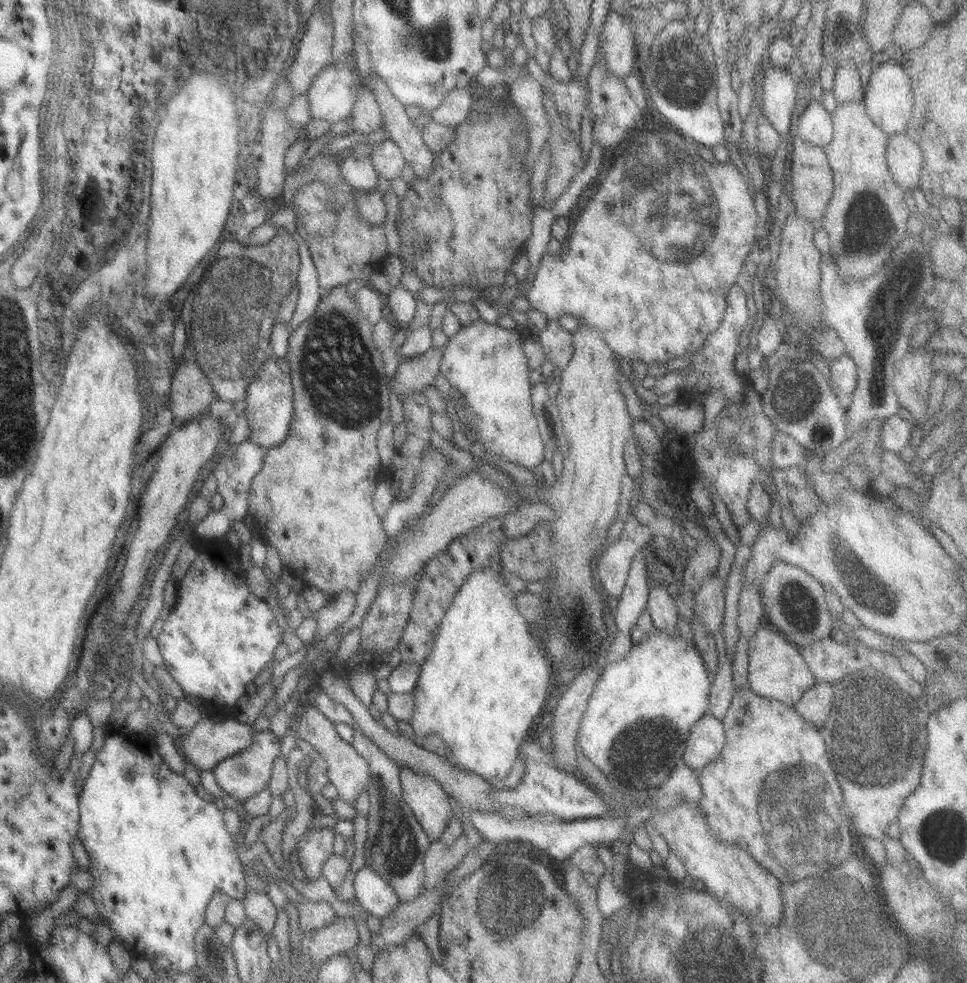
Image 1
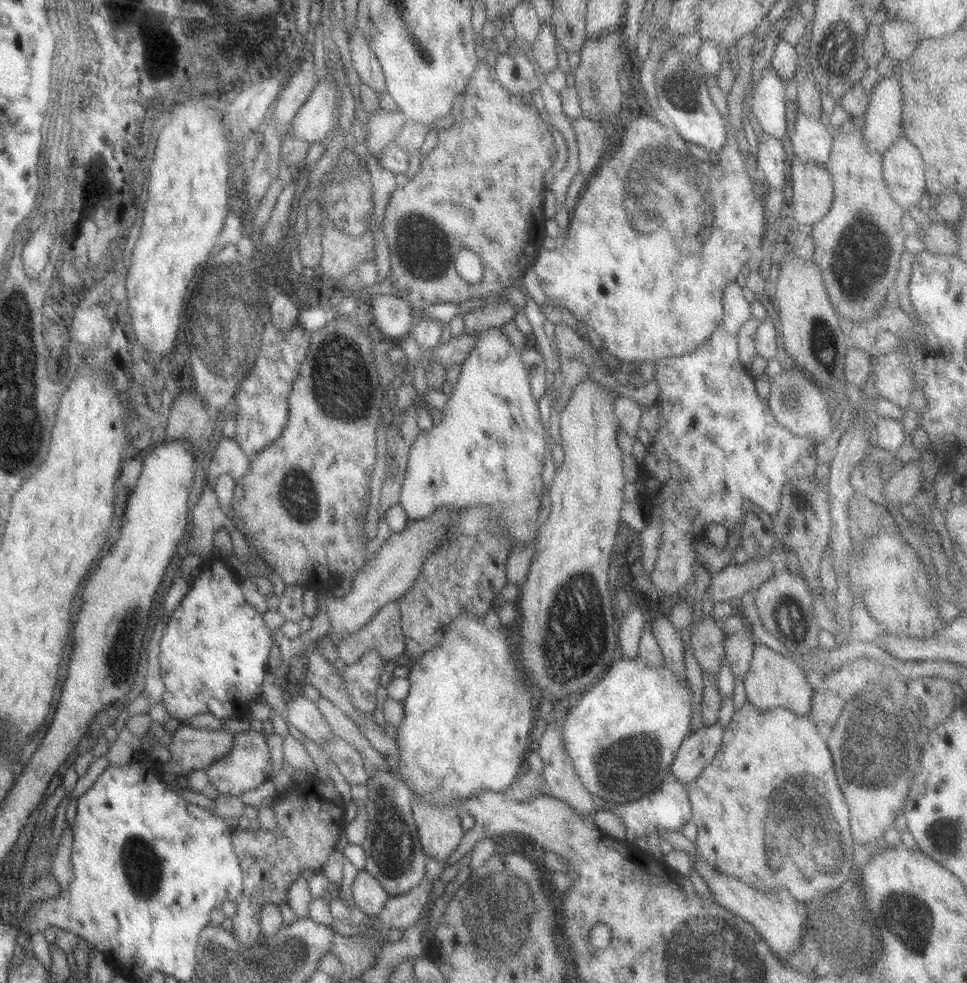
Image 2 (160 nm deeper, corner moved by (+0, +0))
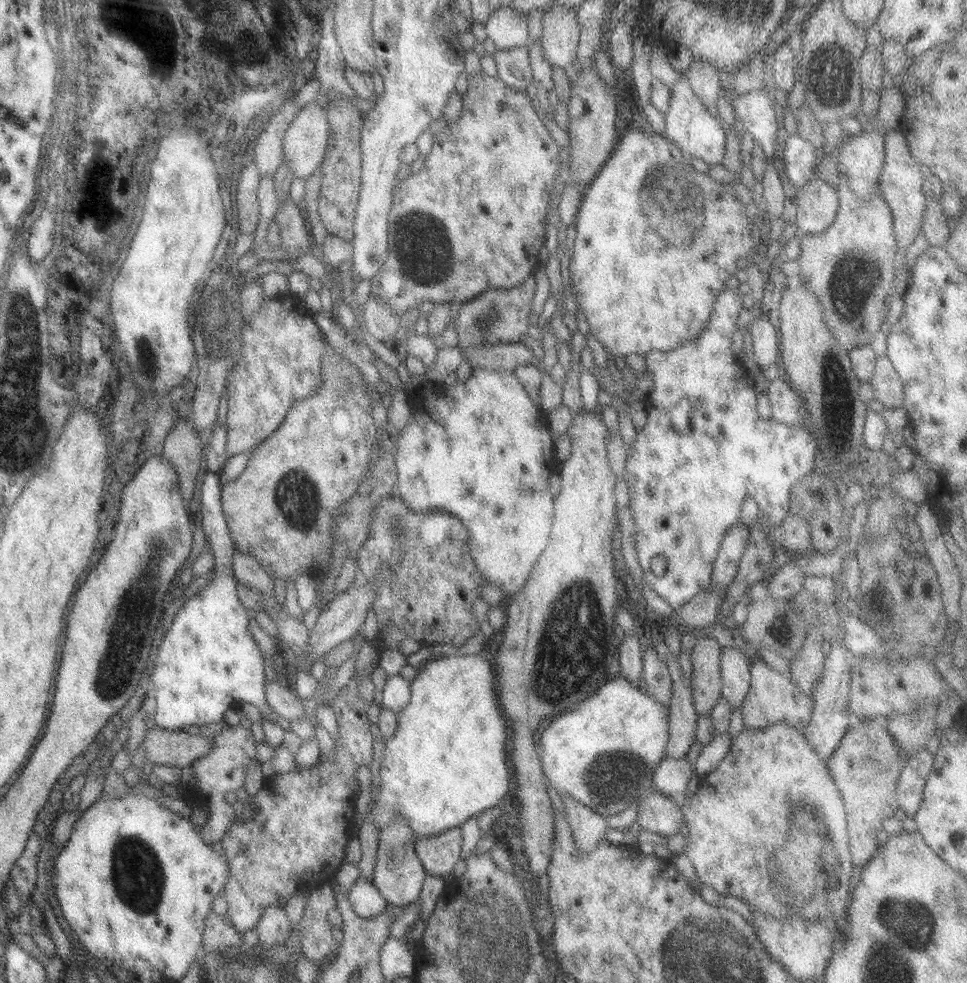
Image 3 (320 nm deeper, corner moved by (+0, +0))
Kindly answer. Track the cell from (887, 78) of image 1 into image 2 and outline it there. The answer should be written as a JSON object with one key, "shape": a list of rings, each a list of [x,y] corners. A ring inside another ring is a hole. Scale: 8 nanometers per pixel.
{"shape":[[[895,76],[881,78],[868,93],[861,135],[867,151],[883,154],[901,134],[901,95]]]}

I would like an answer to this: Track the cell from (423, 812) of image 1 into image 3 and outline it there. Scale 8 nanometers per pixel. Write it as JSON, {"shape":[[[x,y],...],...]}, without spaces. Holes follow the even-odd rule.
{"shape":[[[455,827],[444,830],[437,836],[428,836],[413,842],[414,853],[426,875],[443,878],[445,874],[449,874],[453,866],[462,860],[461,841],[461,833]]]}

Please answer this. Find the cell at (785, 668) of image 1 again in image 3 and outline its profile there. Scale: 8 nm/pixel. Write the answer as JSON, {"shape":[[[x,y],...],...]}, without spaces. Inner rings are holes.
{"shape":[[[753,655],[751,656],[749,673],[748,691],[740,704],[742,726],[749,731],[759,731],[773,724],[786,722],[787,726],[792,726],[797,731],[803,732],[810,719],[812,699],[806,694],[801,694],[787,676],[773,671]]]}

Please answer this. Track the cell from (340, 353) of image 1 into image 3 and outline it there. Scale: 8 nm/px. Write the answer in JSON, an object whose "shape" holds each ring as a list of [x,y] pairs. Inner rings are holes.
{"shape":[[[326,344],[326,351],[322,358],[323,362],[321,363],[320,376],[318,376],[321,377],[322,381],[320,382],[320,386],[316,388],[316,392],[292,402],[283,421],[279,423],[279,426],[277,426],[269,436],[266,436],[259,445],[252,449],[252,453],[247,459],[243,470],[235,476],[233,480],[221,484],[220,505],[223,511],[223,518],[225,518],[229,538],[233,543],[234,552],[252,556],[260,564],[265,574],[270,576],[273,580],[282,578],[283,581],[287,582],[293,581],[294,578],[299,575],[306,576],[319,563],[322,563],[326,559],[326,550],[328,546],[332,544],[332,536],[330,533],[332,514],[339,505],[343,504],[345,501],[349,501],[354,495],[355,489],[360,485],[362,472],[366,469],[366,464],[373,450],[376,430],[371,416],[372,399],[370,395],[366,393],[368,390],[367,383],[365,383],[364,379],[361,379],[362,375],[358,368],[355,368],[355,365],[351,364],[346,358],[339,356],[332,348],[328,348],[328,344]]]}

